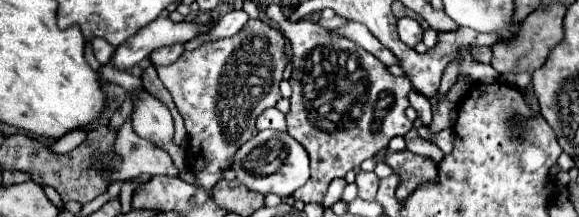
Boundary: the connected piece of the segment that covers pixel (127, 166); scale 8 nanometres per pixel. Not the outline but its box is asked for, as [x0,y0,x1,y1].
[108,119,178,183]

